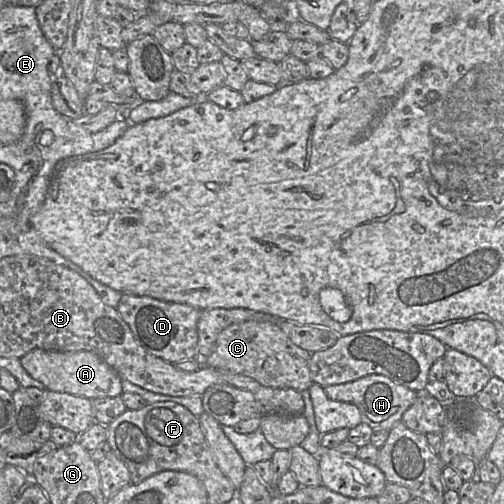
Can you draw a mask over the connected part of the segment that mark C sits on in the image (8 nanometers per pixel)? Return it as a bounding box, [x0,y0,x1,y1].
[205,320,313,392]

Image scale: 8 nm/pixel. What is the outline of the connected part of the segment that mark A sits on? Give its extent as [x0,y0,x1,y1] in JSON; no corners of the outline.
[20,349,124,399]

